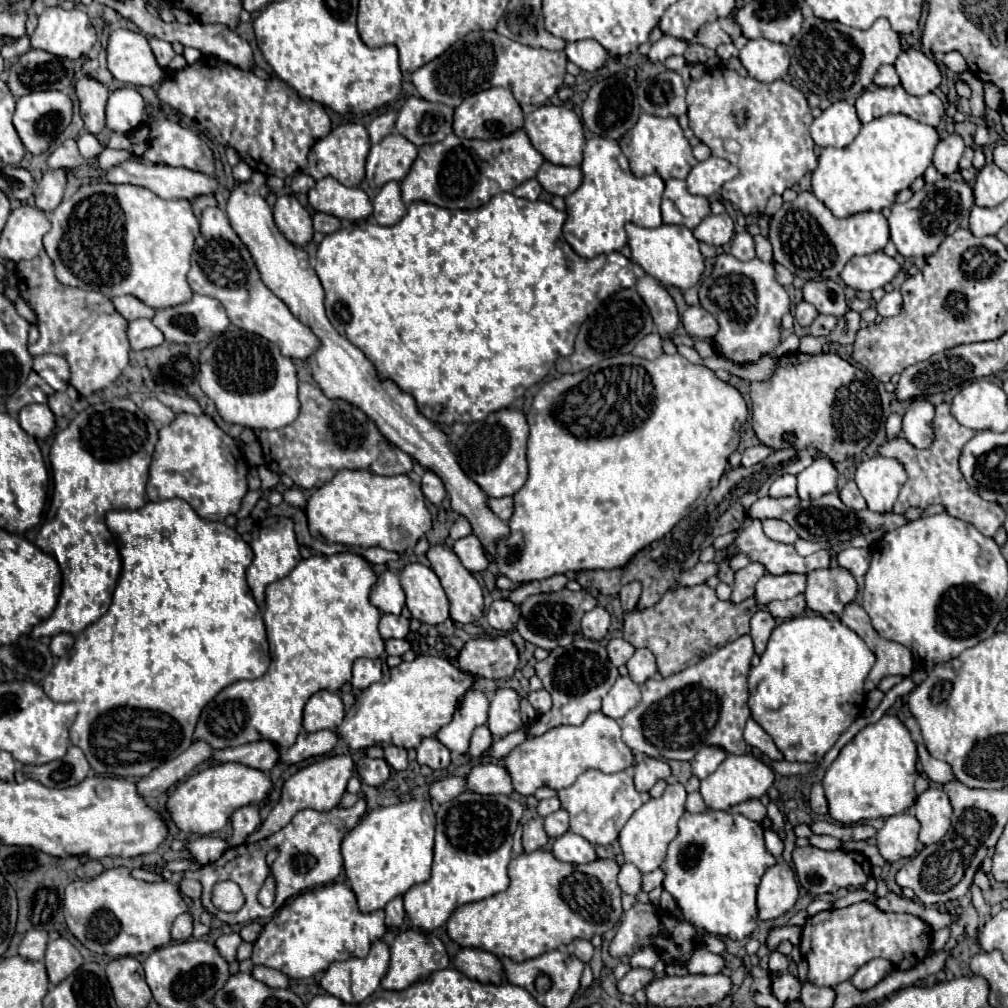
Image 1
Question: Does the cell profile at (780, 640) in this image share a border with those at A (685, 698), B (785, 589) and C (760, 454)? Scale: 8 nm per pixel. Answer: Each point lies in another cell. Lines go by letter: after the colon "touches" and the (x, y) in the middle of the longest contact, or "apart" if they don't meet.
A: touches (748, 693)
B: apart
C: apart

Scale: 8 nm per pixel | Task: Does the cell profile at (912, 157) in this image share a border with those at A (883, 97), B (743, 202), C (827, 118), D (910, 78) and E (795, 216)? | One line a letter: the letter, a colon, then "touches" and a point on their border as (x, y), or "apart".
A: touches (903, 115)
B: touches (817, 163)
C: touches (846, 145)
D: apart
E: touches (833, 213)

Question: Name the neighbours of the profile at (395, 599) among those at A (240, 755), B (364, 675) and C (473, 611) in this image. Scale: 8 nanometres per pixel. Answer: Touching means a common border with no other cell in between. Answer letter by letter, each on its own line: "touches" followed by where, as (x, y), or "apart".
A: apart
B: apart
C: apart

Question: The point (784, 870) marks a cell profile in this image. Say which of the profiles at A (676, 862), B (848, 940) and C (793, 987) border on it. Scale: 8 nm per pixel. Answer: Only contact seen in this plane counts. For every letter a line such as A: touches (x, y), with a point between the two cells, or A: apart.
A: touches (757, 888)
B: apart
C: apart

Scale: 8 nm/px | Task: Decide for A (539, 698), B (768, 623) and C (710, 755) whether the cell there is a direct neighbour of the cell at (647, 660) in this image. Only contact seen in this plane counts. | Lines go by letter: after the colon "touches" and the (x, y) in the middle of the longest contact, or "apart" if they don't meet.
A: apart
B: apart
C: apart

